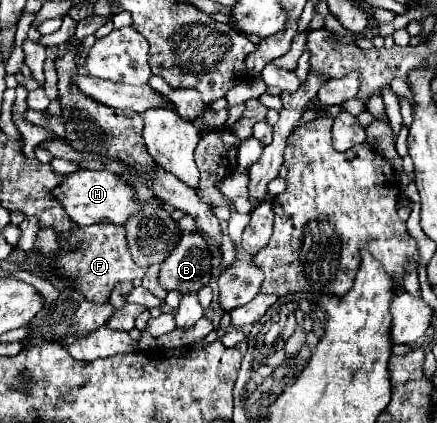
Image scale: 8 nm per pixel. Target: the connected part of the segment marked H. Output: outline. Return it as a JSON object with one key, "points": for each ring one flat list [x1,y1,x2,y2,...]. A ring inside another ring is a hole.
{"points":[[80,169,72,175,68,175,58,189,54,189,54,197,64,205,66,213,74,223,80,227,86,225,96,225,102,221,110,221,114,225,124,225,132,215,136,215,144,203,138,201,134,189,130,187,128,181,122,177,110,173,110,171,86,171]]}

